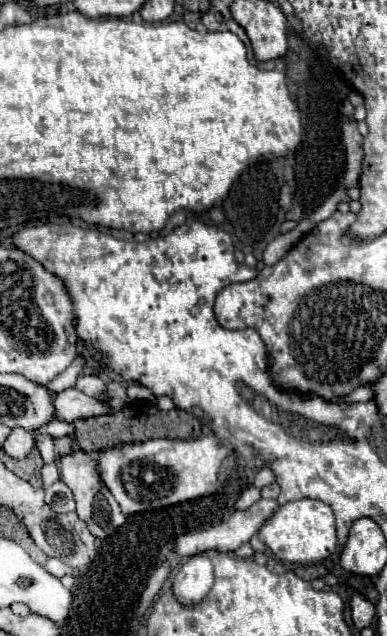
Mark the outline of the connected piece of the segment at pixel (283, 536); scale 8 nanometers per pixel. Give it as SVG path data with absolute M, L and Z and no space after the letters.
M294 500L278 508L258 530L258 538L282 560L298 564L316 564L336 552L336 526L332 508L320 500Z

